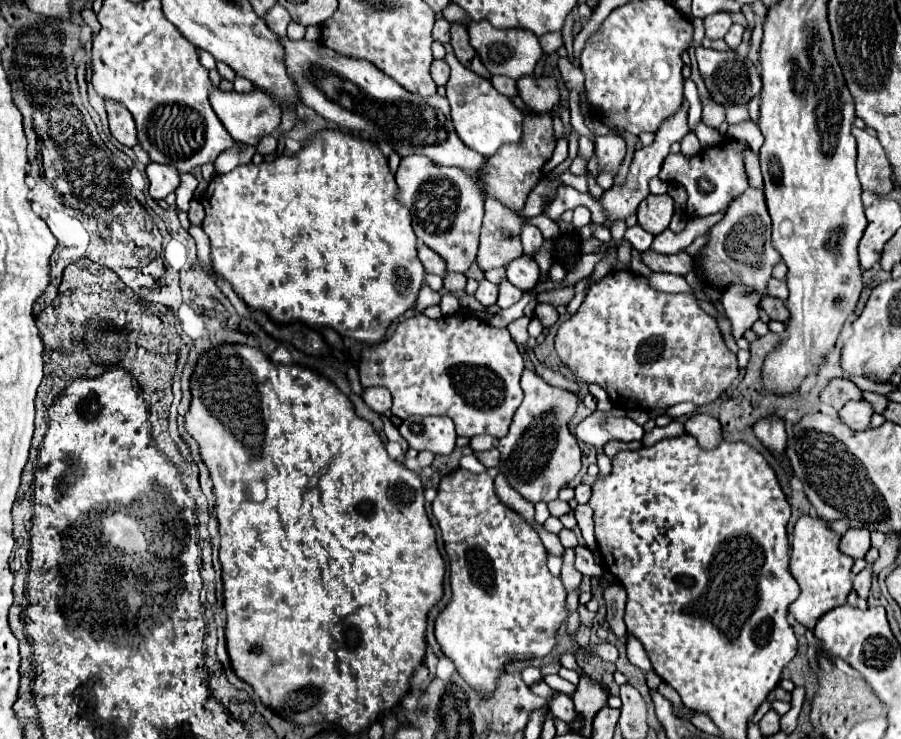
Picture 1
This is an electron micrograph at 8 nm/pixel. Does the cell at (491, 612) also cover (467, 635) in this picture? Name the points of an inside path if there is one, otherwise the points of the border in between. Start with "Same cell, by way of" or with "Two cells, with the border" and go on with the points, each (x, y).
Same cell, by way of (475, 620)

